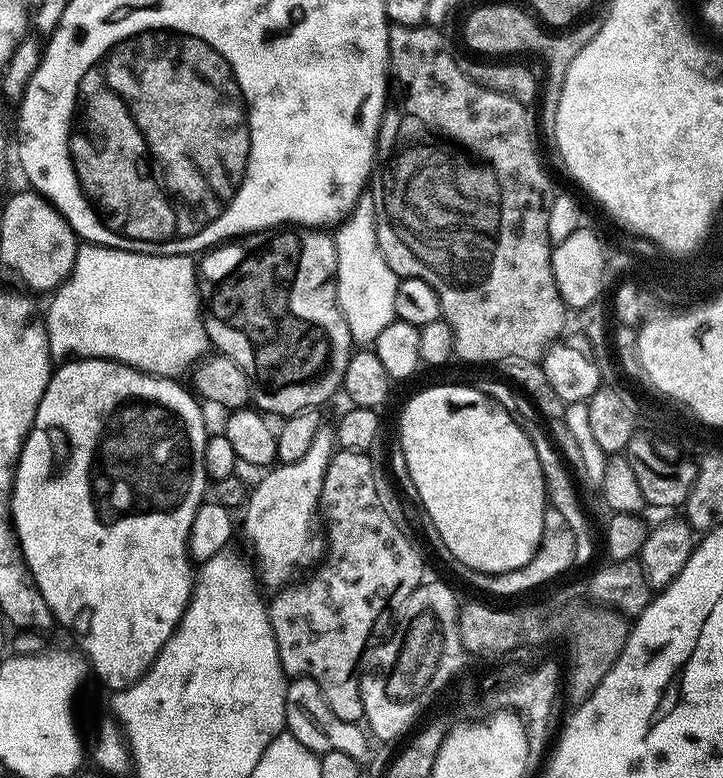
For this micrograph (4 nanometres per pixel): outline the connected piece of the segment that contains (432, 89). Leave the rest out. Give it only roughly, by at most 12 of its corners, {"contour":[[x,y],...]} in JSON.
{"contour":[[388,29],[370,203],[455,359],[570,315],[522,102]]}

